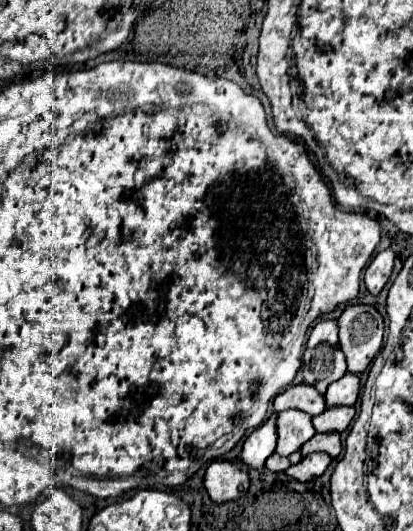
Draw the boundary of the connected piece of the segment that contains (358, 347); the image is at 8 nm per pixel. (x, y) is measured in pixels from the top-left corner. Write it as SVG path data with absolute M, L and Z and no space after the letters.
M350 305L344 309L344 313L338 319L338 337L340 337L340 349L346 355L348 373L354 373L354 375L362 373L382 347L384 319L372 305Z

